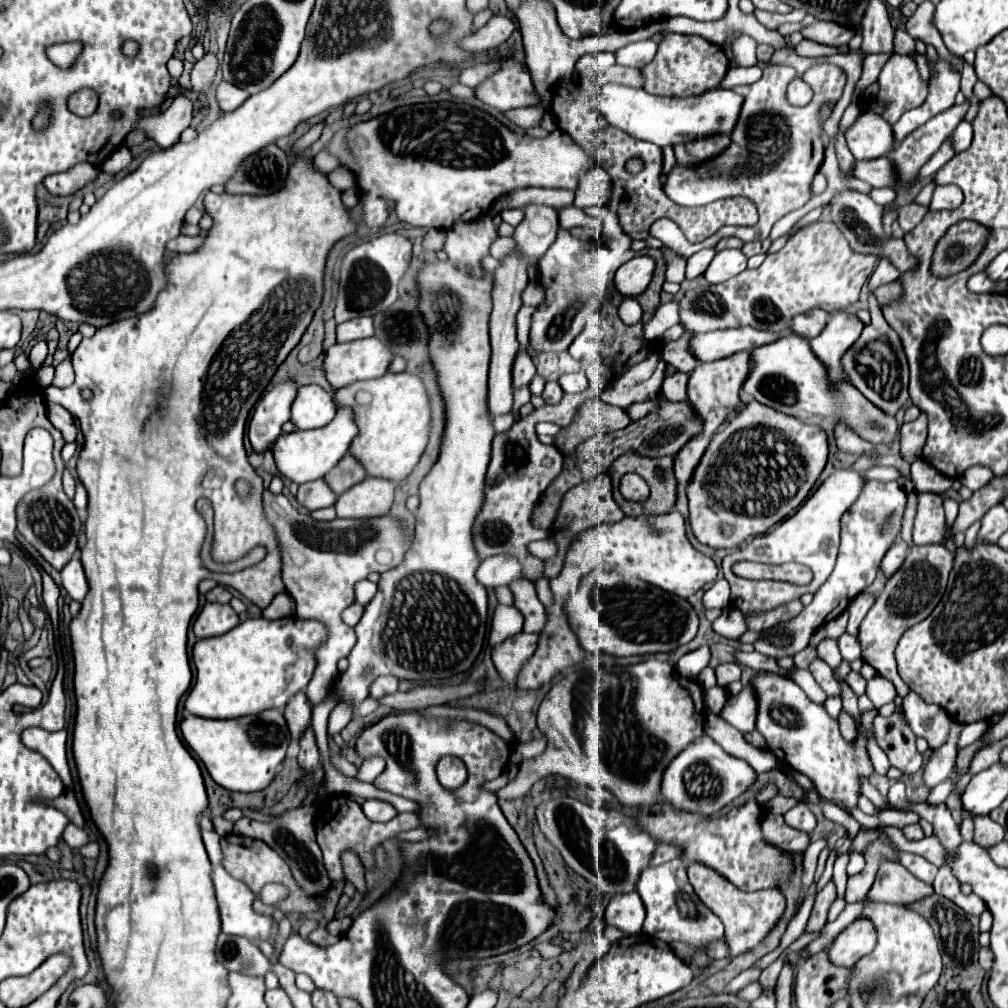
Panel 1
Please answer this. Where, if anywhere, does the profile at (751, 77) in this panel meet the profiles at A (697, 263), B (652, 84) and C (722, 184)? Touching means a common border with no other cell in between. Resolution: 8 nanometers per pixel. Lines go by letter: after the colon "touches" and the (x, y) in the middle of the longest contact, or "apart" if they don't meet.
A: apart
B: touches (723, 77)
C: touches (750, 83)

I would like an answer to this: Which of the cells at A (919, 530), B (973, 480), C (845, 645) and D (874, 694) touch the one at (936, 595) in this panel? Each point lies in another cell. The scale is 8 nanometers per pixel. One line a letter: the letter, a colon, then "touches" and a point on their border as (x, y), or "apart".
A: touches (934, 543)
B: apart
C: touches (859, 645)
D: touches (889, 680)

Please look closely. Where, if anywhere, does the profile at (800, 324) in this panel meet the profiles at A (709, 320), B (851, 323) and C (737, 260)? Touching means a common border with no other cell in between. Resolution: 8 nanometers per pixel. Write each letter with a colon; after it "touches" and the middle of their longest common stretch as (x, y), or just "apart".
A: touches (807, 312)
B: touches (822, 329)
C: apart

